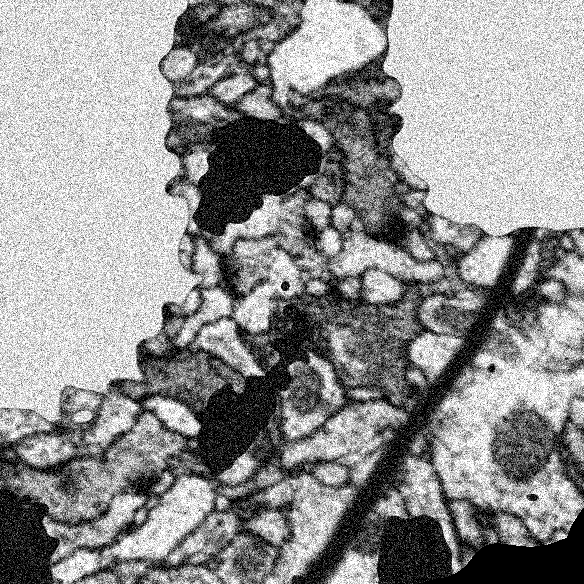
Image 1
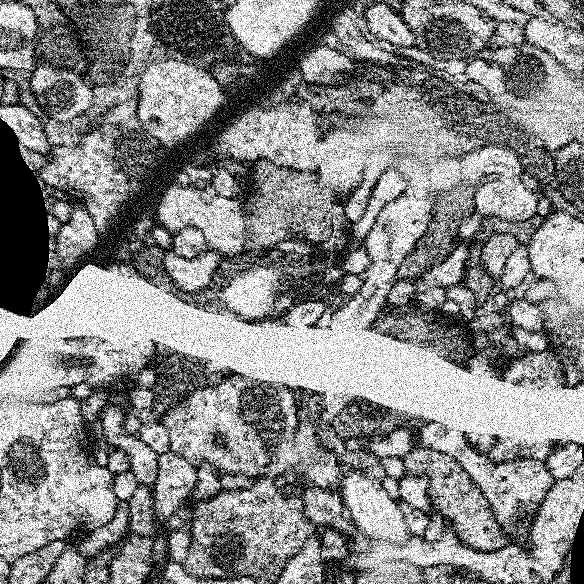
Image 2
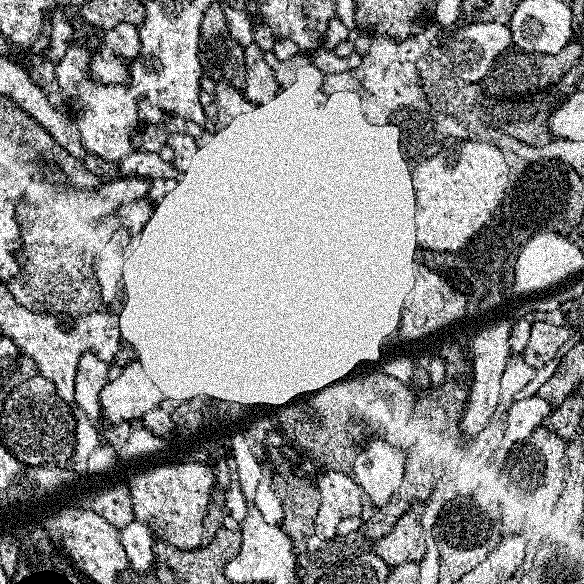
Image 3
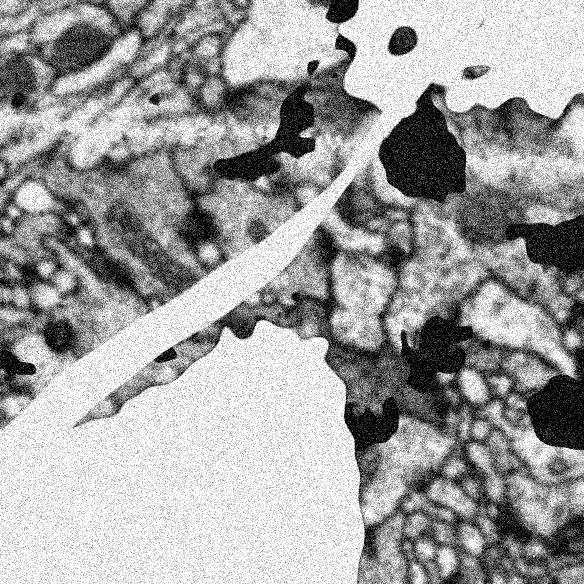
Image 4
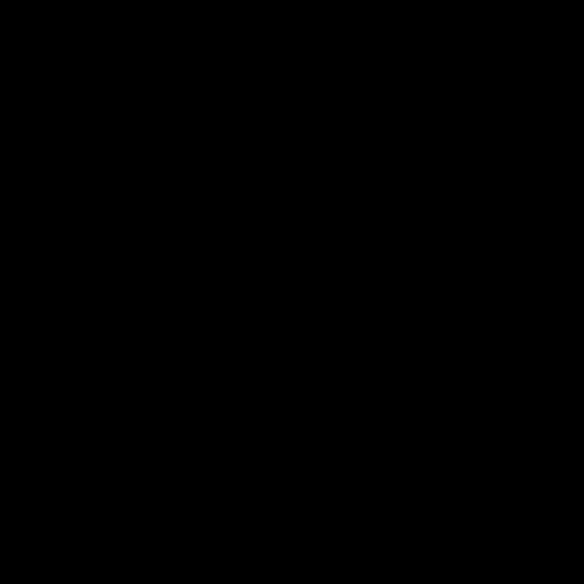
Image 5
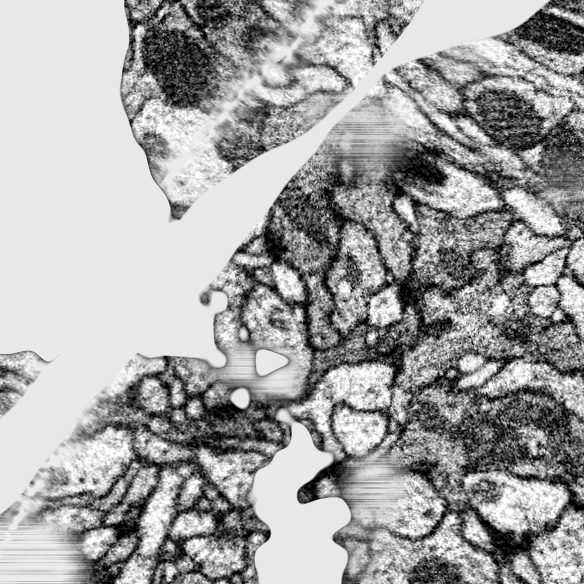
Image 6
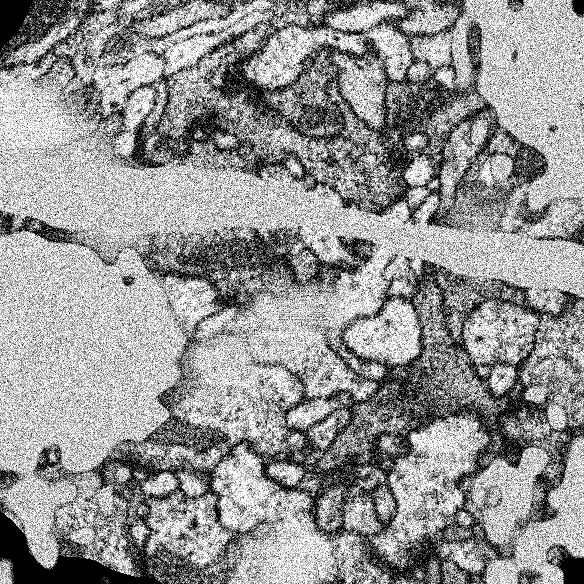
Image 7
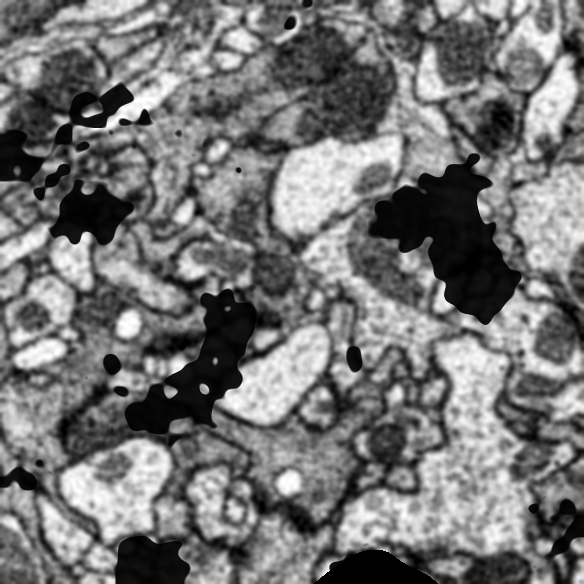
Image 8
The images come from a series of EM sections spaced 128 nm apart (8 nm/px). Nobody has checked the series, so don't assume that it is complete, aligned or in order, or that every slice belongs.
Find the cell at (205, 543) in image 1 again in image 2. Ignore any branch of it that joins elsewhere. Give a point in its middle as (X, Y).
(323, 470)

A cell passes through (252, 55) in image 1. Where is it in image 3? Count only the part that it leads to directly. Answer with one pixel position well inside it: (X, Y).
(546, 338)

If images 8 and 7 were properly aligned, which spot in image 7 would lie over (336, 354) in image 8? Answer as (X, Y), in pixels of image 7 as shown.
(317, 371)

